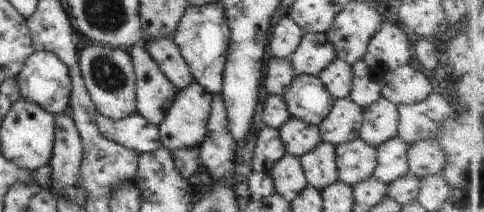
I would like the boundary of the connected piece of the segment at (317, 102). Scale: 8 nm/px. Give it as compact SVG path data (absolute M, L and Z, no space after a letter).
M297 74L283 97L292 117L315 126L331 112L334 101L321 79L313 75Z

